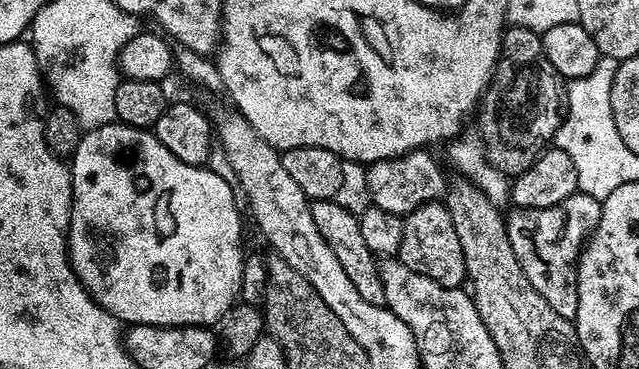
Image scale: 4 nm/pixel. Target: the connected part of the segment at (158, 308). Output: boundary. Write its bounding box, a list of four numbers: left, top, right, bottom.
[67,120,245,327]

